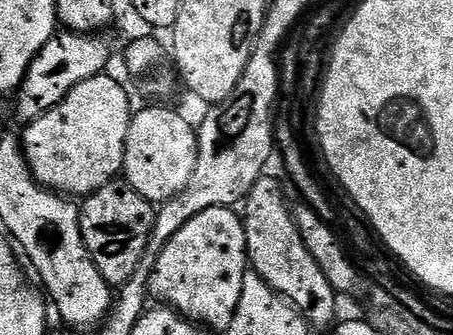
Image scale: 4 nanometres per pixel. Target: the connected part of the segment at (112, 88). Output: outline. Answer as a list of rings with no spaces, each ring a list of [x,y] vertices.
[[[103,72],[97,74],[92,80],[84,80],[84,84],[76,84],[76,88],[72,88],[72,92],[68,92],[68,96],[60,104],[56,104],[56,108],[52,108],[46,114],[41,114],[36,121],[29,123],[25,127],[26,130],[20,134],[22,150],[26,153],[26,162],[30,165],[30,172],[41,186],[48,190],[55,191],[63,196],[85,196],[87,194],[95,194],[100,188],[104,188],[104,184],[115,181],[122,174],[122,161],[124,160],[124,152],[126,151],[126,141],[128,140],[128,128],[132,117],[132,109],[130,110],[130,98],[126,95],[126,90],[114,78],[109,78],[109,73]]]

